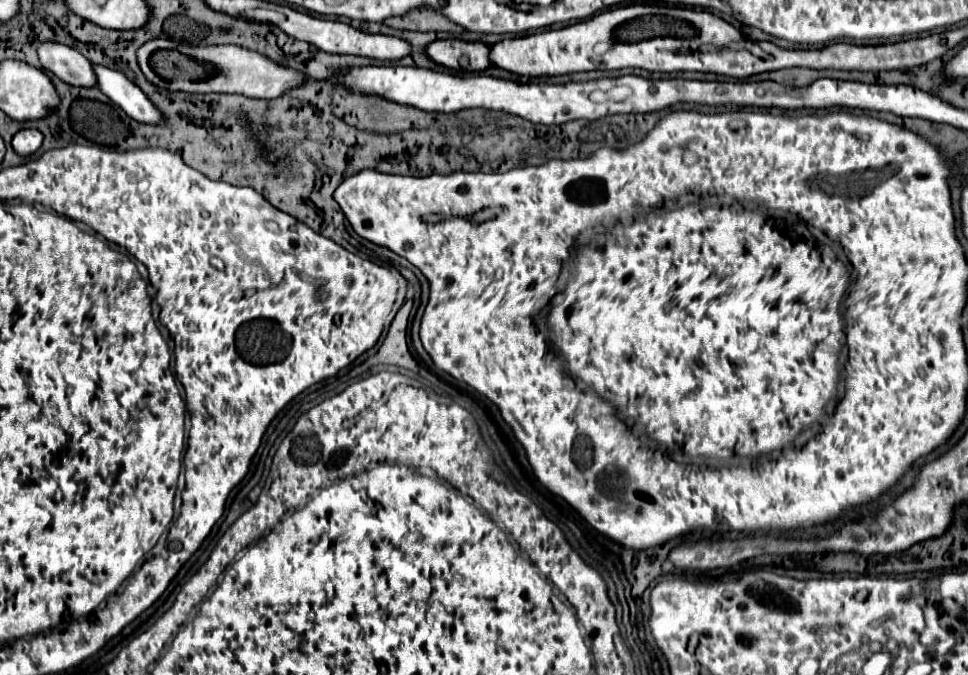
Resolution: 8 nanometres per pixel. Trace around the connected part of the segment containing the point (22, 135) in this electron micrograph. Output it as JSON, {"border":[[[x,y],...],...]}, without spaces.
{"border":[[[21,129],[15,137],[13,137],[13,149],[21,155],[21,157],[27,157],[27,155],[33,155],[43,143],[43,135],[41,131],[37,129]]]}

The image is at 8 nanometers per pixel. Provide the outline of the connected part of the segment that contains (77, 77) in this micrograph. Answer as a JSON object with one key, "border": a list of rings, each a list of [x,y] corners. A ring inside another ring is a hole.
{"border":[[[41,41],[37,47],[37,57],[45,71],[53,73],[55,77],[59,77],[69,85],[75,87],[95,85],[93,65],[69,45],[55,43],[55,41]]]}

